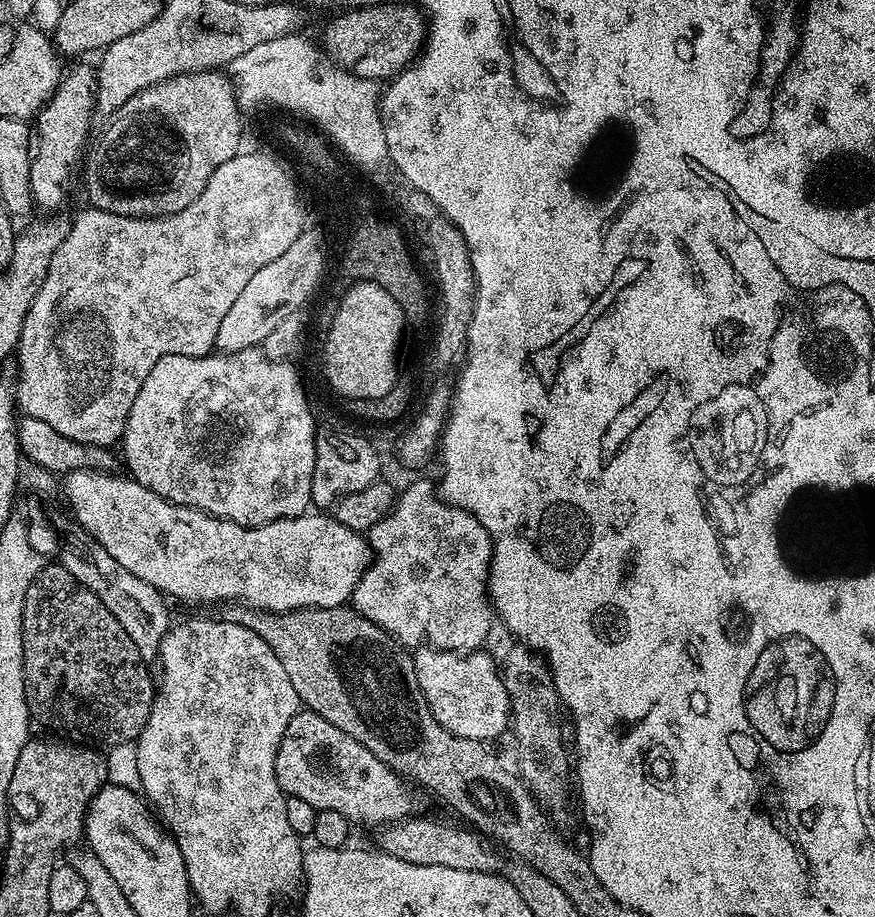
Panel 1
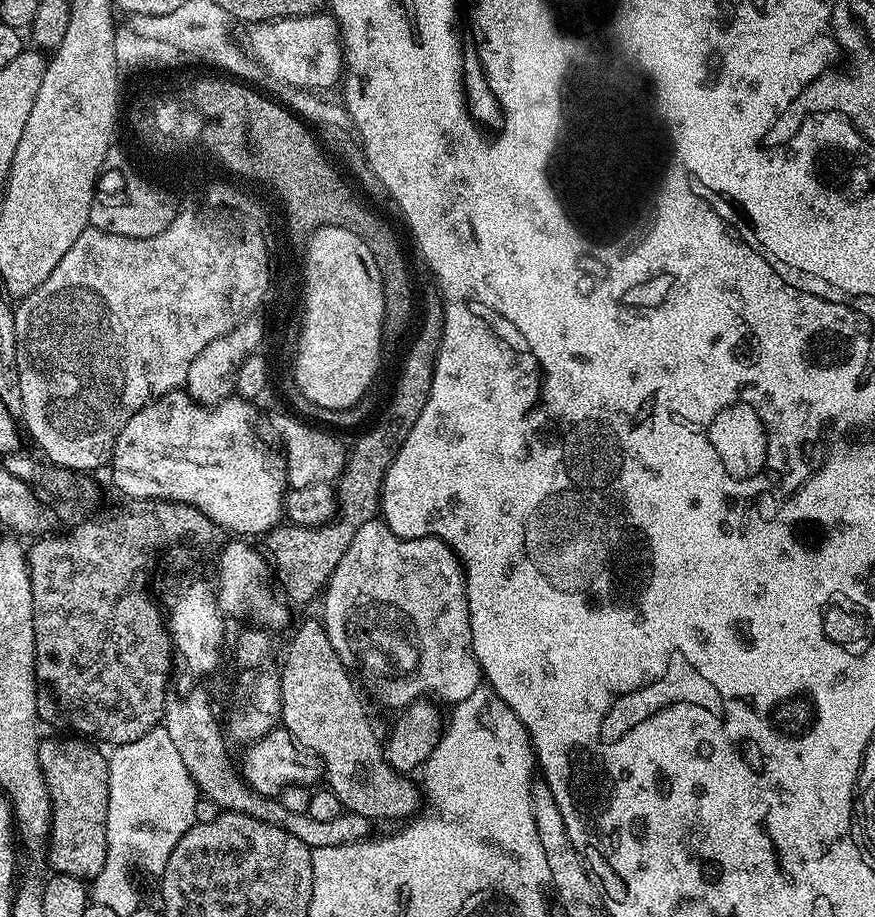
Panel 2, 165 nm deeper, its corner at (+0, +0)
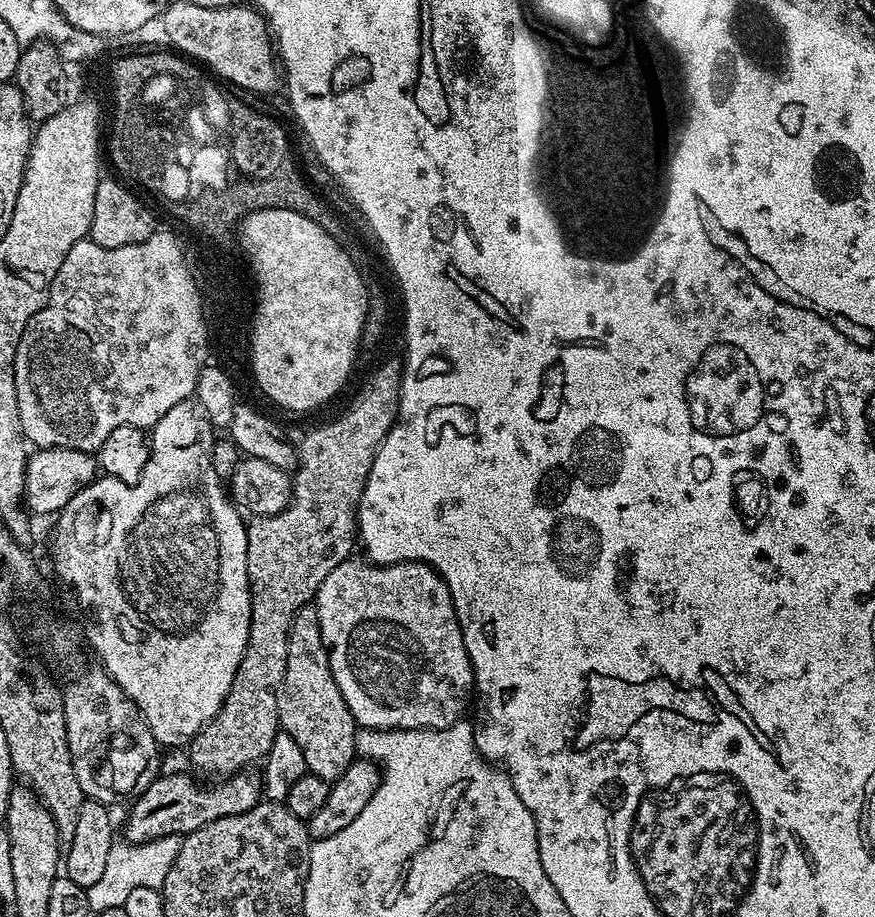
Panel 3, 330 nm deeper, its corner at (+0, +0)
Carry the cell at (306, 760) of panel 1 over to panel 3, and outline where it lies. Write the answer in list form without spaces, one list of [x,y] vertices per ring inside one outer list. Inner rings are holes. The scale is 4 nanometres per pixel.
[[[259,767],[241,768],[239,772],[219,782],[208,783],[212,784],[199,784],[180,772],[174,773],[173,776],[158,777],[144,793],[141,791],[135,797],[136,805],[128,816],[123,839],[131,845],[140,845],[150,843],[154,839],[162,839],[164,835],[183,837],[218,818],[242,814],[261,803],[264,778]]]

